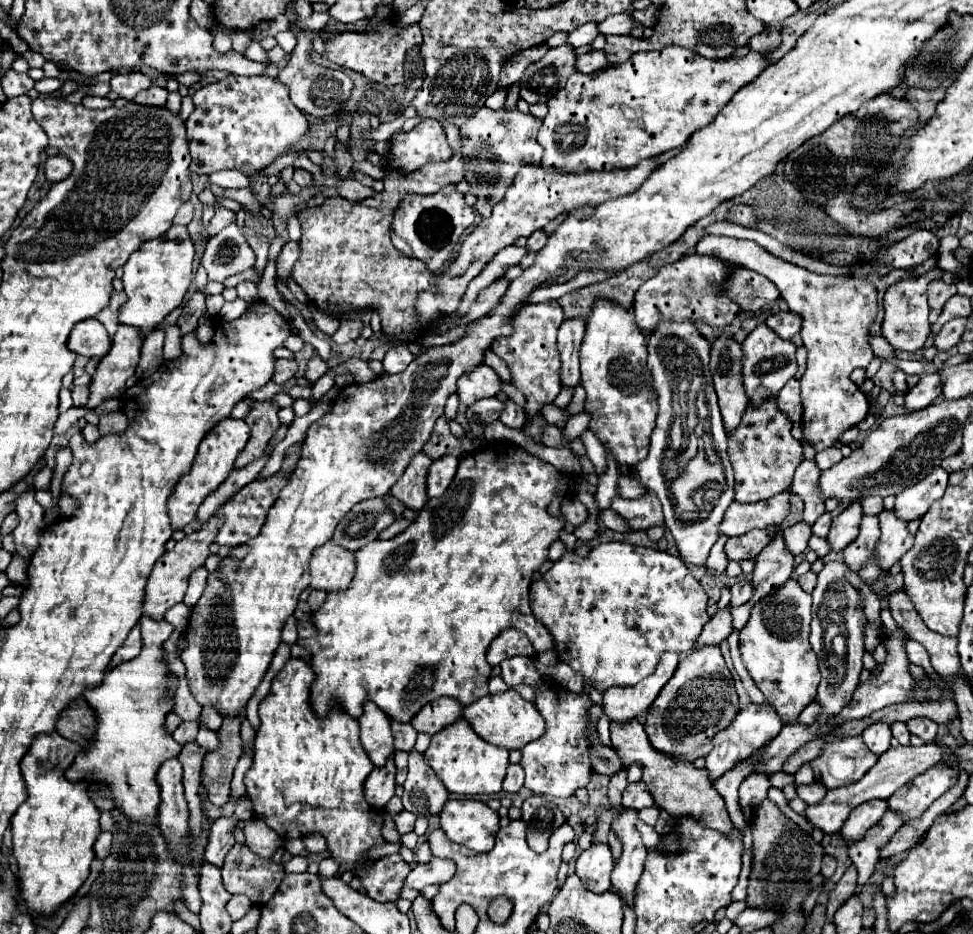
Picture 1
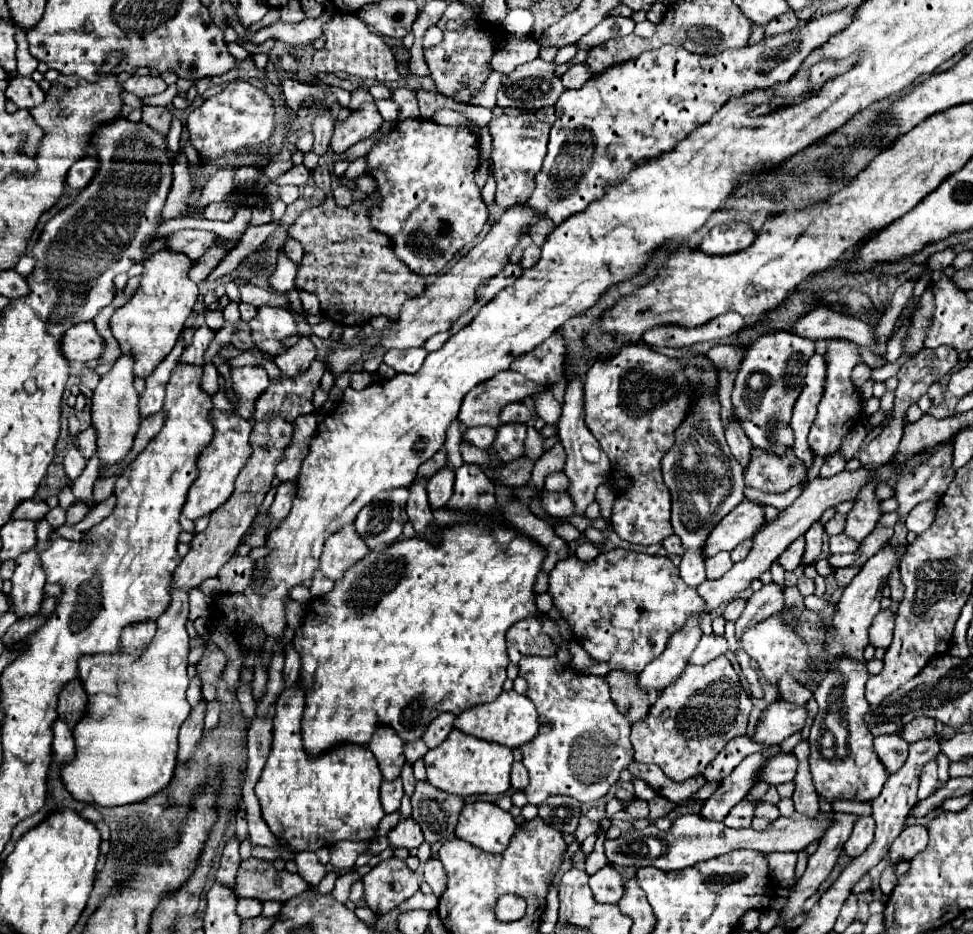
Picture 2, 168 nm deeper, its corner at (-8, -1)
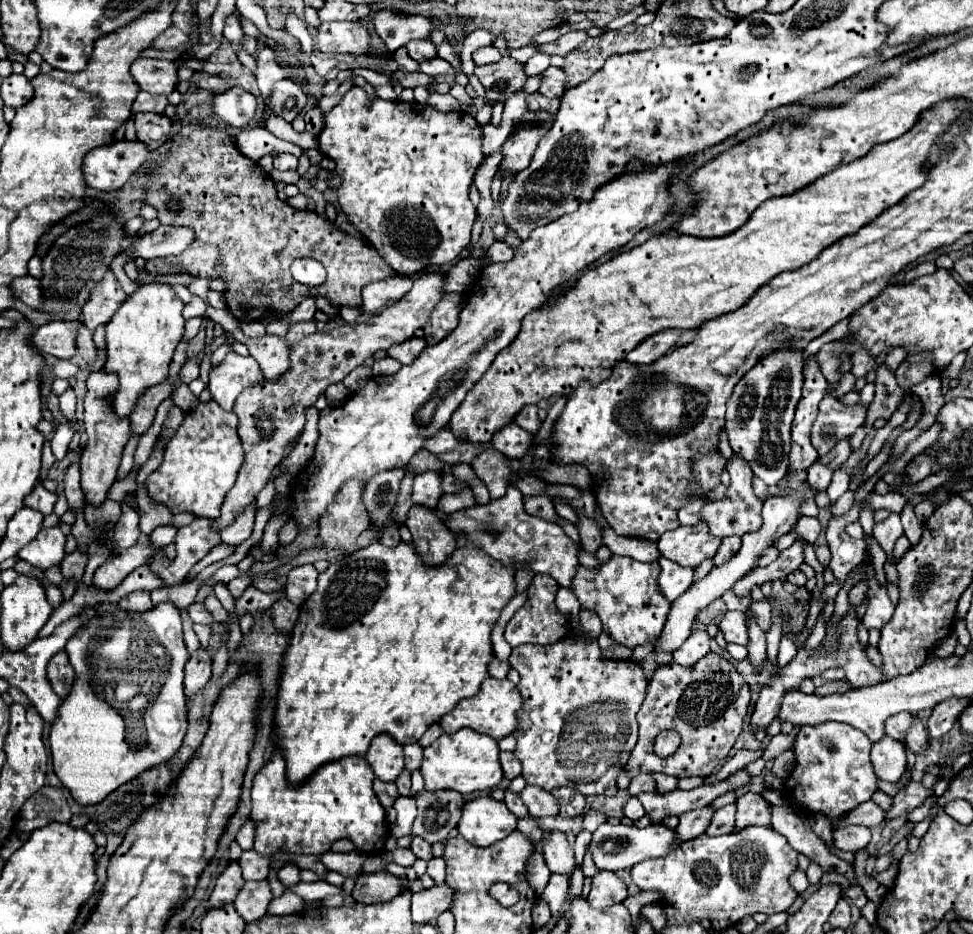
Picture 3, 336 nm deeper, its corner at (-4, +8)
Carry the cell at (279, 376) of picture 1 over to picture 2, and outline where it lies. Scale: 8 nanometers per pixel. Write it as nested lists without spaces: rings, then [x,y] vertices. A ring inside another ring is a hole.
[[[301,336],[301,340],[293,348],[275,358],[275,364],[281,368],[285,376],[295,378],[309,368],[309,364],[315,360],[315,354],[315,346],[309,342],[309,338]]]

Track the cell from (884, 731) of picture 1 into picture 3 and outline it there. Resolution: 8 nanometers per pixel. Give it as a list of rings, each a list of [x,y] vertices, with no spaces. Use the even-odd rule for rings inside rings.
[[[885,737],[881,743],[875,743],[871,747],[871,763],[879,779],[895,783],[907,771],[905,745],[901,741]]]

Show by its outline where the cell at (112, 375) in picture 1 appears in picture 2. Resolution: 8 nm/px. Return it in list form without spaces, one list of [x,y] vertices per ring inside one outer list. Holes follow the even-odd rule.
[[[123,354],[113,368],[101,376],[101,382],[93,390],[93,406],[91,406],[91,420],[97,428],[97,452],[101,464],[115,464],[123,460],[123,456],[133,448],[133,438],[139,428],[139,394],[133,386],[135,374],[133,374],[133,356]]]

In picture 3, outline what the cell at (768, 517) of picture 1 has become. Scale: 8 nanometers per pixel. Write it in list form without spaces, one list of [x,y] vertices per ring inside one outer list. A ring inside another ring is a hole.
[[[697,523],[693,527],[677,527],[667,531],[659,539],[659,551],[665,559],[675,561],[681,567],[697,567],[703,559],[715,555],[721,539],[713,539],[709,531],[705,531],[705,523]]]

